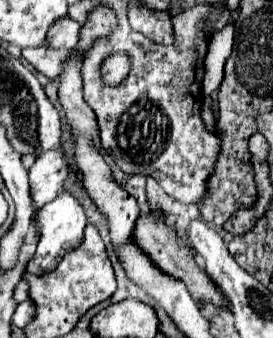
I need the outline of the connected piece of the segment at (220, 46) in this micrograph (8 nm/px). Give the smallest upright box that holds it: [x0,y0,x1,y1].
[203,16,235,94]

